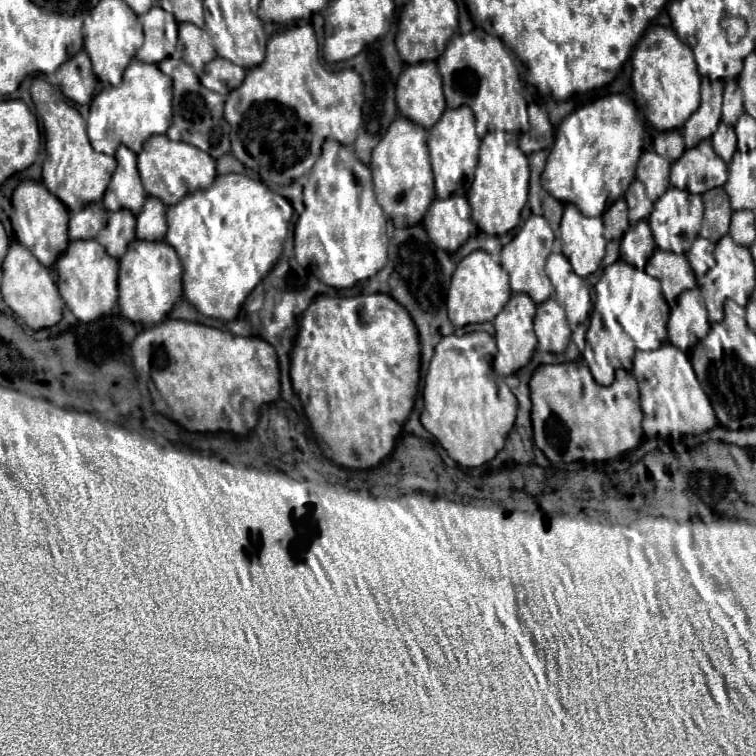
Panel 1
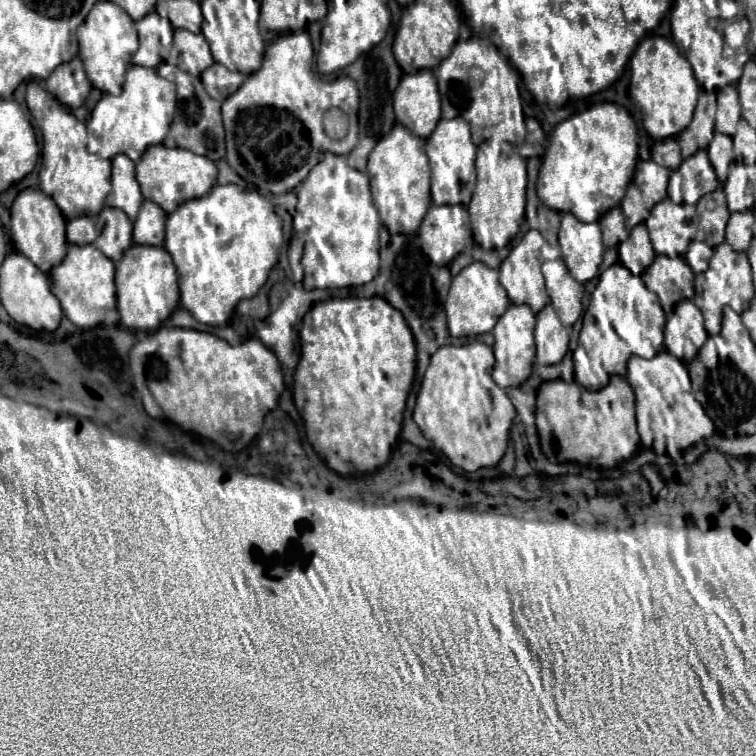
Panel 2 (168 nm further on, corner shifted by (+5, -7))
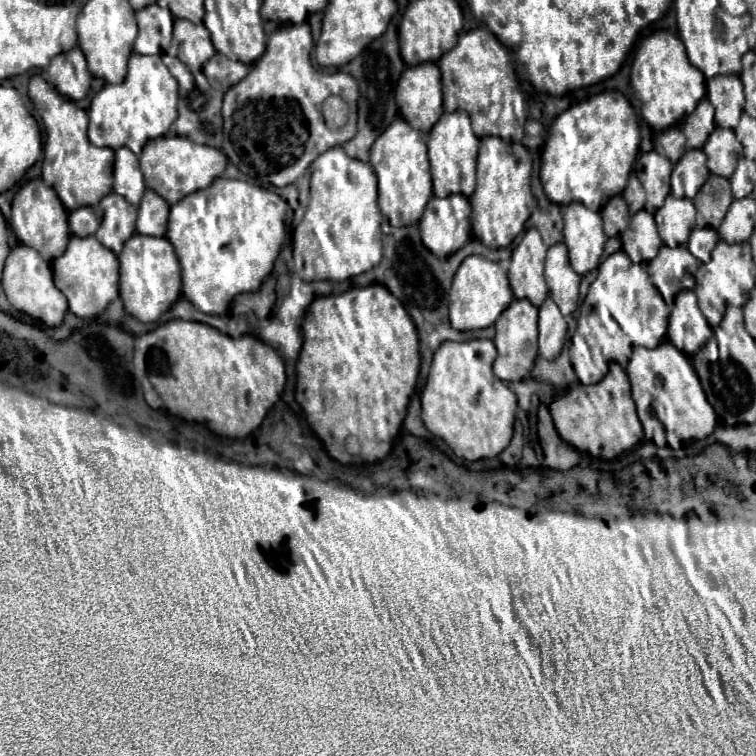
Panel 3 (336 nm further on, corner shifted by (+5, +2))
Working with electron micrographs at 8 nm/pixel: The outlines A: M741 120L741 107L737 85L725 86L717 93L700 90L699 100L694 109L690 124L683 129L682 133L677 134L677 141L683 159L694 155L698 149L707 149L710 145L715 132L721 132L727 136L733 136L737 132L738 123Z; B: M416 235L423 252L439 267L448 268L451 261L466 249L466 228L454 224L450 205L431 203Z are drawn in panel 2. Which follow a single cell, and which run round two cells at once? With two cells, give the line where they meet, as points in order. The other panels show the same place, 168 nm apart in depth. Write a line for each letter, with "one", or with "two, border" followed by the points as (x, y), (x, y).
A: two, border (716, 94), (715, 113), (715, 131)
B: one

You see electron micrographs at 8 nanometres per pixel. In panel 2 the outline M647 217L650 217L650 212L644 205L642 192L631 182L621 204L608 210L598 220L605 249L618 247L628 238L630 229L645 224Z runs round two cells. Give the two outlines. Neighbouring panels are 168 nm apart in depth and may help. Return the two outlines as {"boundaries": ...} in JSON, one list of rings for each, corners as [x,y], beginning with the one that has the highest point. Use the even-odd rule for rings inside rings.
{"boundaries":[[[[632,182],[629,184],[619,207],[621,207],[625,216],[626,229],[628,231],[638,224],[645,224],[647,217],[650,217],[650,212],[644,205],[642,192]]],[[[619,206],[608,210],[598,220],[600,231],[603,234],[605,249],[618,247],[628,238],[629,231],[626,229],[625,216]]]]}

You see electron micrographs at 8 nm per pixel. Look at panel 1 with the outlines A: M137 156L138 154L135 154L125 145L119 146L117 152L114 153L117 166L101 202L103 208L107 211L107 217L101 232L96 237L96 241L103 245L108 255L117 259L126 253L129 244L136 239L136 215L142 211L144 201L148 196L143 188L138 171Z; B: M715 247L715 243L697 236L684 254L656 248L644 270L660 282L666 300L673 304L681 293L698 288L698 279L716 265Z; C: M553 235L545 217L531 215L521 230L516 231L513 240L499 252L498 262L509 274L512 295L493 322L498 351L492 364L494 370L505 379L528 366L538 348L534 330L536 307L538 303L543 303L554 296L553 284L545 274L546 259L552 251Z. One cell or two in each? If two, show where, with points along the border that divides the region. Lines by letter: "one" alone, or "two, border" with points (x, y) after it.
A: two, border (107, 212), (119, 208), (128, 208), (135, 215)
B: two, border (684, 253), (690, 266), (697, 279)
C: two, border (512, 292), (524, 292), (536, 304)

